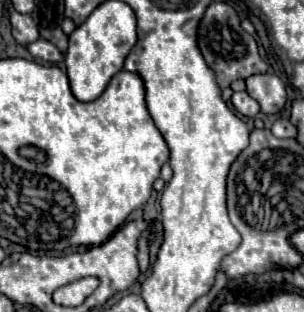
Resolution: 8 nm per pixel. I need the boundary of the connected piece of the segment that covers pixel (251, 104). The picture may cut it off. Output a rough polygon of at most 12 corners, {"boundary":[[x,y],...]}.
{"boundary":[[234,92],[232,104],[240,114],[254,118],[260,104],[248,92]]}

